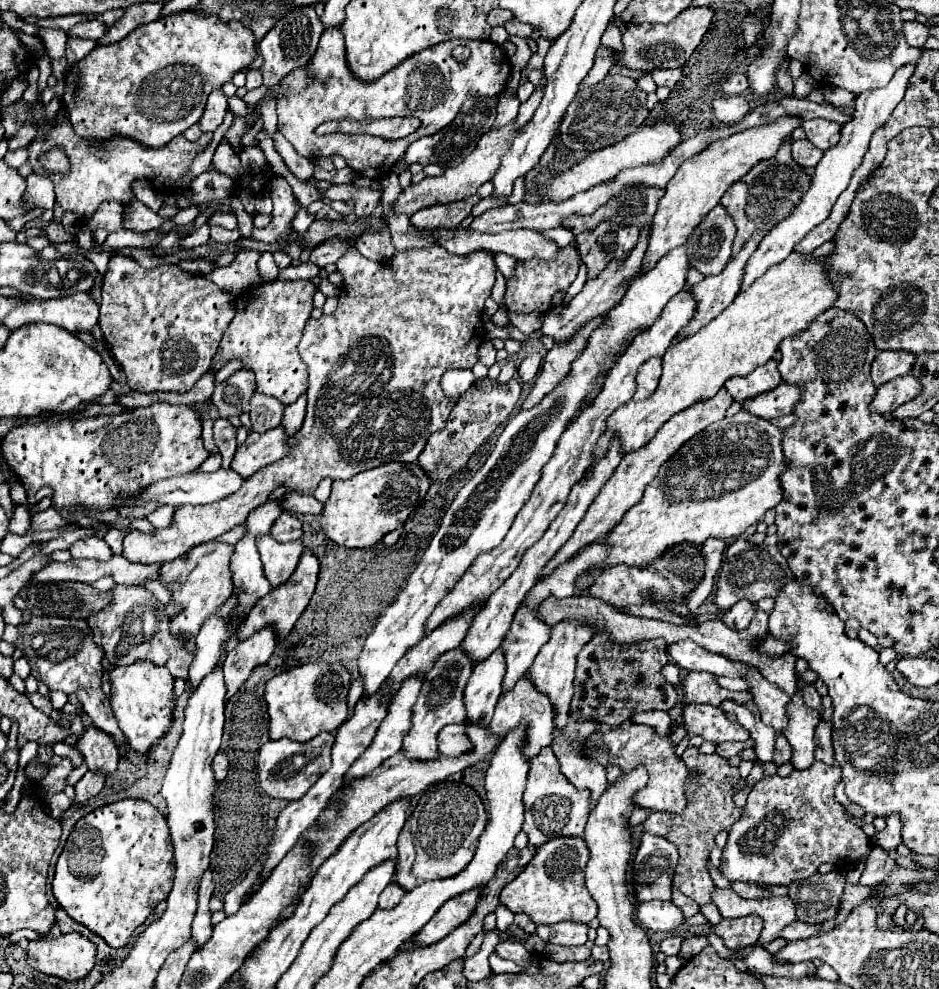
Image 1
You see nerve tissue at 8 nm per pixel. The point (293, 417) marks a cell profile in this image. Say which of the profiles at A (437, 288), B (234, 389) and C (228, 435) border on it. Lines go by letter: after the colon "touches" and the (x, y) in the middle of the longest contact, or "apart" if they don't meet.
A: touches (304, 416)
B: apart
C: apart

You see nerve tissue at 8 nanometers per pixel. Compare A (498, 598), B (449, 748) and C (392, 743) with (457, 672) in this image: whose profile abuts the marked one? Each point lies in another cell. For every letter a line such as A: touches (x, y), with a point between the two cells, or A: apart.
A: touches (466, 657)
B: touches (440, 733)
C: touches (410, 713)

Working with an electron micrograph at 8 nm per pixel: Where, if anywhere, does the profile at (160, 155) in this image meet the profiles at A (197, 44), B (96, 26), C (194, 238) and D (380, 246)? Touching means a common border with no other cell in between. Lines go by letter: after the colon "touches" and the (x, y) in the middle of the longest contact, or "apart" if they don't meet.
A: touches (141, 144)
B: apart
C: apart
D: apart

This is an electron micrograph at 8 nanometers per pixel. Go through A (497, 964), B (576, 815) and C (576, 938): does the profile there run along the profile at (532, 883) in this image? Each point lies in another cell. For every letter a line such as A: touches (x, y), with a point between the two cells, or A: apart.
A: apart
B: touches (559, 837)
C: touches (561, 921)

